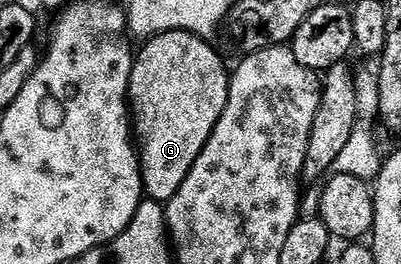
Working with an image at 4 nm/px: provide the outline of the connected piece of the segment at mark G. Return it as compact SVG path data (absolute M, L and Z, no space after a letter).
M164 31L161 35L154 35L144 44L142 51L136 52L133 61L133 72L131 73L131 81L129 82L129 105L131 108L131 123L135 128L135 139L139 144L139 158L141 160L141 180L145 186L145 195L150 199L154 199L156 203L162 205L169 202L171 197L175 197L175 193L179 189L179 185L183 185L183 181L187 177L187 173L193 170L195 161L199 157L199 153L207 145L207 141L211 137L211 133L215 129L215 125L219 121L219 117L223 113L223 109L227 105L227 97L229 96L230 72L225 72L225 63L217 56L217 51L212 47L212 42L206 41L202 36L193 35L190 31Z

